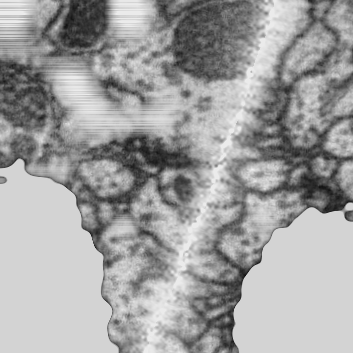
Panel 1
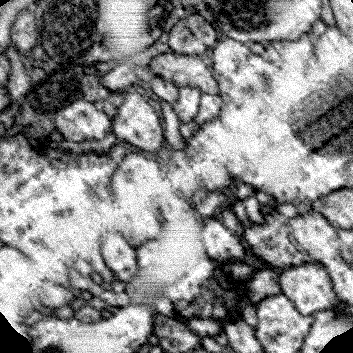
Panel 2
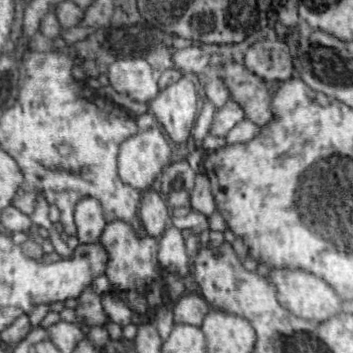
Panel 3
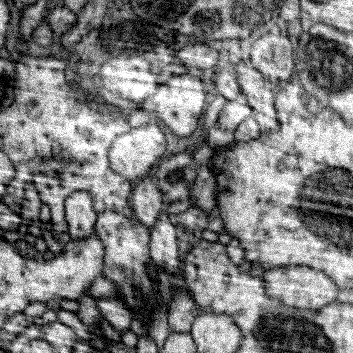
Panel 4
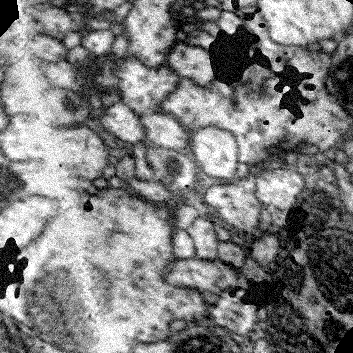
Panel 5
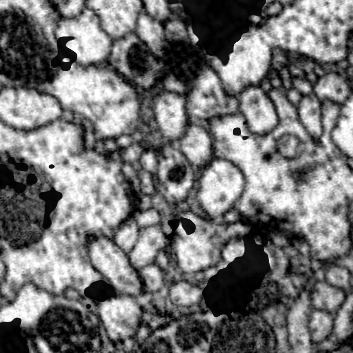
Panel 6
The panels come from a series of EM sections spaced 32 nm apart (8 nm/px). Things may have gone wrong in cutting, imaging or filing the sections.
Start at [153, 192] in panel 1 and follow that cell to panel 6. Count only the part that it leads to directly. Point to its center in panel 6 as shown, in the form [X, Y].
[219, 185]

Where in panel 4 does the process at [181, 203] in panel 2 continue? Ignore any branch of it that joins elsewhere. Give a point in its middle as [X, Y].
[146, 199]

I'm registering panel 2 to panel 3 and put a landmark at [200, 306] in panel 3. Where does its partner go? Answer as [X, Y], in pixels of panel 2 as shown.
[270, 273]

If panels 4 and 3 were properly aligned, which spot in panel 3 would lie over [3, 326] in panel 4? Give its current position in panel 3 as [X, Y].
[7, 327]

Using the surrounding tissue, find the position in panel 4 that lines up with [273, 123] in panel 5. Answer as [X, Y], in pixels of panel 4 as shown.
[71, 121]

